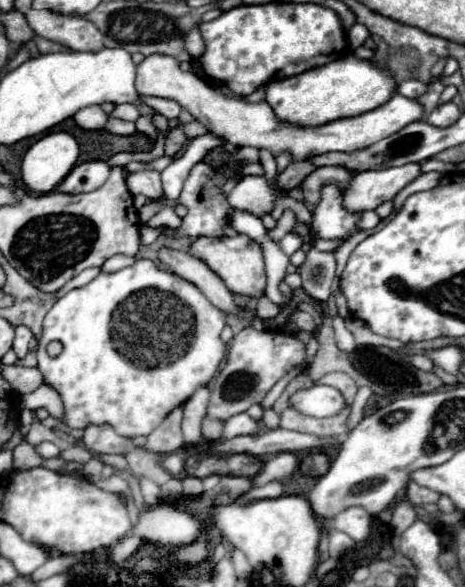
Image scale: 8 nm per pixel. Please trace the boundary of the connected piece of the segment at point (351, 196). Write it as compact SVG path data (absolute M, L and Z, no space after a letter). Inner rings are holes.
M417 162L359 172L349 182L343 206L347 210L375 210L381 202L393 200L407 184L411 184L419 176L421 164Z

